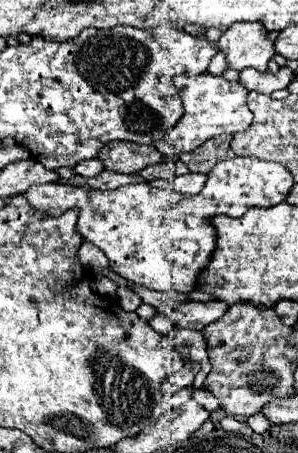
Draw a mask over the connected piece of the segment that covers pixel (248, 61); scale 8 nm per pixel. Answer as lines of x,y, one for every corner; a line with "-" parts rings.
257,22
233,24
219,38
219,48
227,56
229,66
235,70
255,68
263,72
267,70
267,62
275,56
269,32

